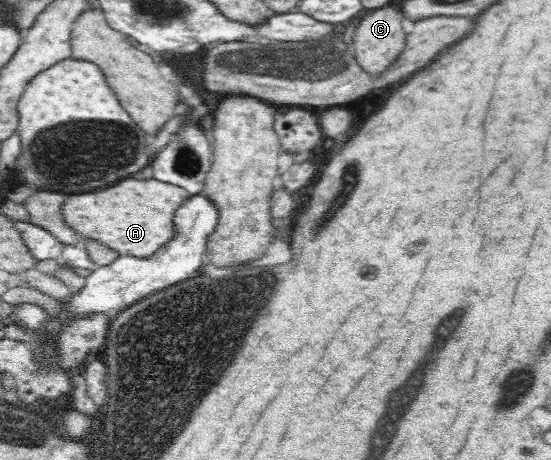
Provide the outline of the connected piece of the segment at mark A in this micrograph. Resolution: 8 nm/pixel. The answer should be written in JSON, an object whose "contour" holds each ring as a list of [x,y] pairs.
{"contour":[[[126,179],[98,193],[72,195],[64,203],[61,212],[68,226],[82,238],[92,237],[122,255],[146,259],[172,241],[176,235],[176,209],[190,197],[189,193],[184,193],[184,189],[176,185],[152,179]]]}

